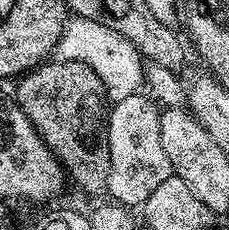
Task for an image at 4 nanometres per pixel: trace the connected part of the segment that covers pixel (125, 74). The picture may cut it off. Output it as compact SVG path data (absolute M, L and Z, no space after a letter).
M73 16L72 18L66 19L65 28L61 31L61 36L57 39L55 52L62 60L71 60L75 64L87 65L101 79L102 89L110 101L116 102L134 95L142 87L143 57L141 53L138 52L136 46L130 40L123 38L123 34L119 34L99 22L91 22L82 16Z

